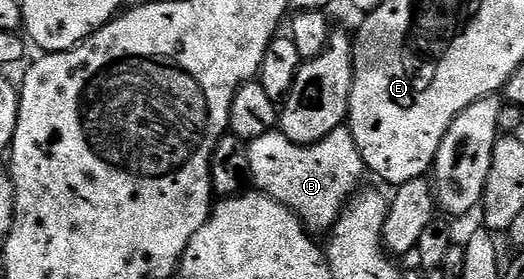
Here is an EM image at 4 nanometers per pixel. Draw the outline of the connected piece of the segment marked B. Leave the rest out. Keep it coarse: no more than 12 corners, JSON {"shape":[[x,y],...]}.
{"shape":[[345,125],[311,146],[277,129],[248,146],[256,190],[313,235],[367,171]]}

